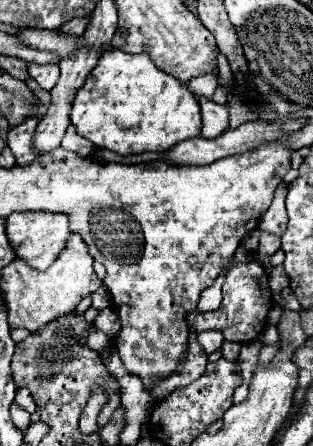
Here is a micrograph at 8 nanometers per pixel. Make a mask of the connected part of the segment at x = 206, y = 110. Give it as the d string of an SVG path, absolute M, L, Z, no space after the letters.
M199 98L201 104L201 116L203 116L203 130L201 136L207 140L213 140L215 136L221 136L229 128L229 110L227 106L219 106L207 98Z

